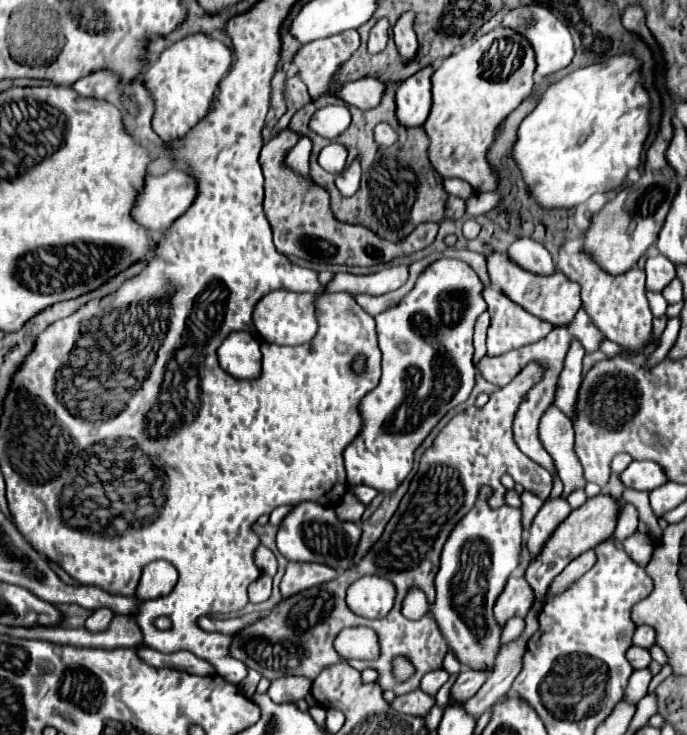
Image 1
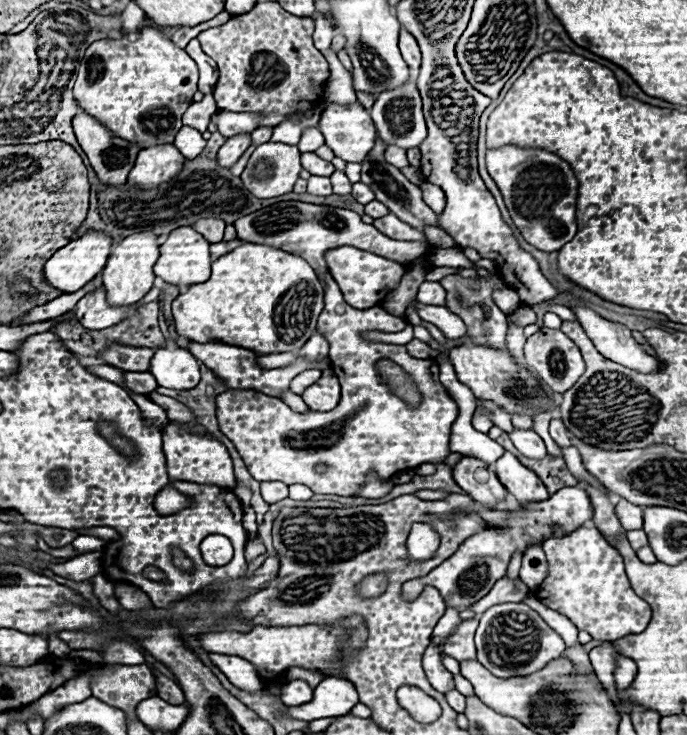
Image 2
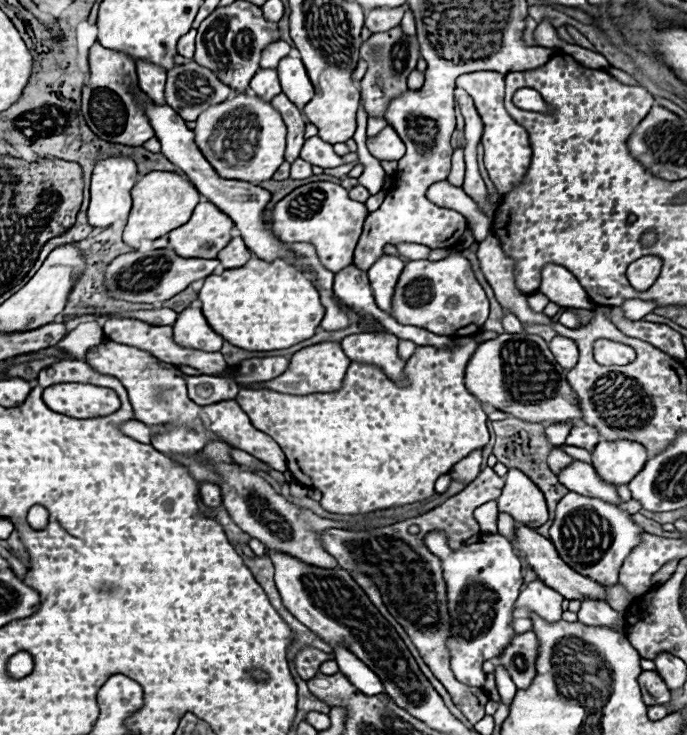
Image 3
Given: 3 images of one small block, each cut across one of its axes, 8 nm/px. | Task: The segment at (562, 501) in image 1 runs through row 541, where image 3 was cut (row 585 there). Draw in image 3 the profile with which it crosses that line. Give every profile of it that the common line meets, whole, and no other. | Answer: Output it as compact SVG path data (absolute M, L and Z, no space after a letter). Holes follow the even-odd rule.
M534 580L520 592L516 606L526 606L530 612L540 614L544 620L558 622L562 618L562 600L564 598L542 580Z

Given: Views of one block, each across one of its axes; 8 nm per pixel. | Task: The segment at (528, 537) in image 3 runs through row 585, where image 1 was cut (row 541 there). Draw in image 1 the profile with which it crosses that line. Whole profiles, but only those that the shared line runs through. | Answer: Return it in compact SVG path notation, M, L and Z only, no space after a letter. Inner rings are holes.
M594 496L588 498L580 508L572 510L564 522L558 524L558 530L548 538L546 546L542 546L542 554L530 562L526 570L526 582L532 586L536 598L542 598L550 586L550 582L564 570L566 564L570 564L578 554L590 550L592 546L600 544L602 540L610 538L616 526L616 514L618 514L618 504L610 496Z

